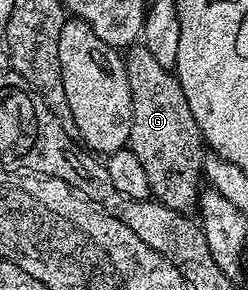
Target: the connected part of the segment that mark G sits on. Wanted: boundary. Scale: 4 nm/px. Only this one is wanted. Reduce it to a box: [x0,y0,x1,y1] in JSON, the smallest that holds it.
[124,43,207,211]

